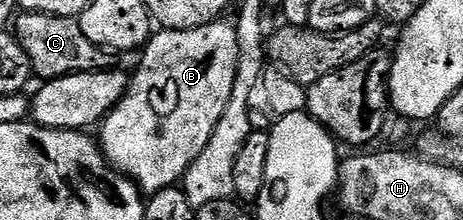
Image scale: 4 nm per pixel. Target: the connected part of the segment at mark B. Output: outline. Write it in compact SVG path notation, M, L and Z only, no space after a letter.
M229 19L213 20L208 26L183 32L159 31L151 35L138 69L129 77L126 96L100 124L100 147L107 160L123 176L129 176L143 193L153 194L173 188L186 175L192 162L200 158L200 150L208 146L208 138L216 130L216 122L224 118L224 110L232 98L238 73L238 30Z

